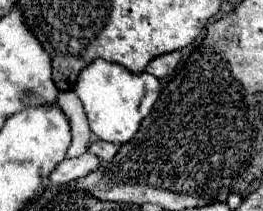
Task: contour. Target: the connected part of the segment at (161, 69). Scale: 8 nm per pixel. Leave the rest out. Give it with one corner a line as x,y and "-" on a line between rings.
167,52
167,54
161,54
161,56
153,58
145,70
147,70
149,74
157,76
157,78
163,78
163,76
171,74
171,72
177,68
179,58
181,58
181,52

